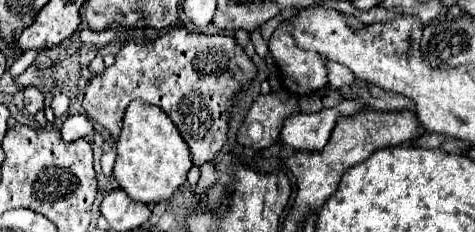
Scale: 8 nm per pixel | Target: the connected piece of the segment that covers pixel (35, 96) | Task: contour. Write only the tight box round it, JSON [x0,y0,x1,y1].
[25,86,43,114]

